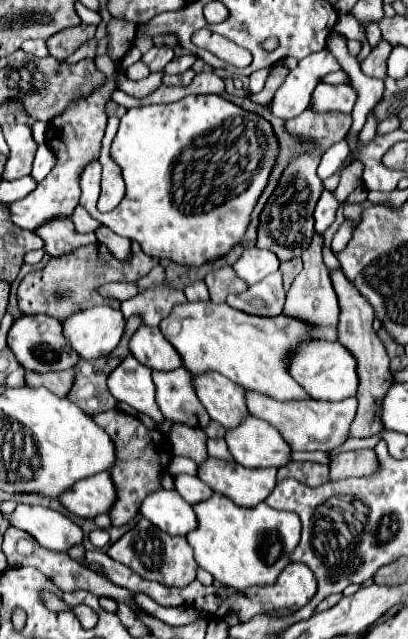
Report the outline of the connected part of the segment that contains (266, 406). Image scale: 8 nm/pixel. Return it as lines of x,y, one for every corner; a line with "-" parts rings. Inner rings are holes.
246,391
246,405
250,409
250,413
258,419
268,421
270,425
274,425
282,437
286,437
286,441
290,441
290,447
294,451
332,451
336,447
340,447
350,433
350,425
354,421
356,415
356,399
350,397
346,401
338,401
338,403
330,403
330,401
274,401
262,393
254,393
254,391

